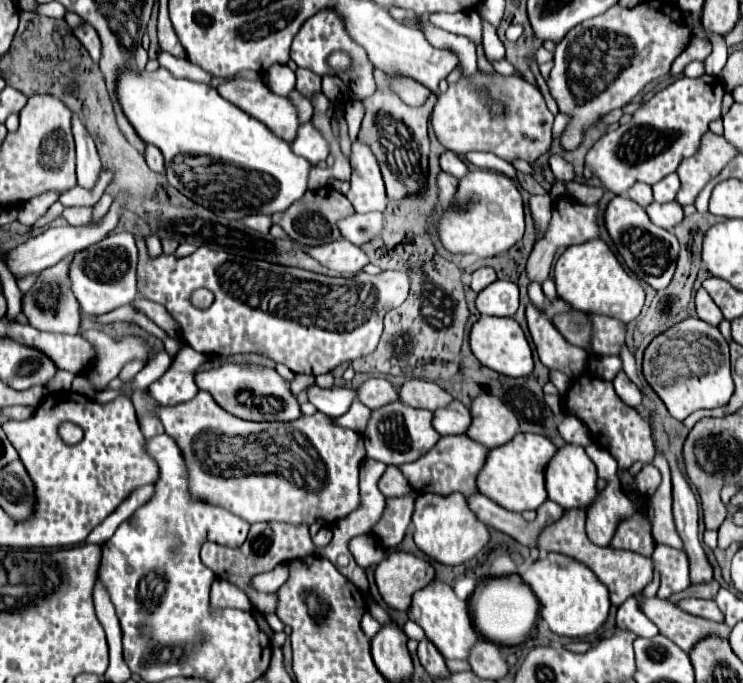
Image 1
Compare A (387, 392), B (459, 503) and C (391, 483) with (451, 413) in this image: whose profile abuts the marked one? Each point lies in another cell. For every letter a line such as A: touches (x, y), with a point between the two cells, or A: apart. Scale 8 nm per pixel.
A: apart
B: apart
C: apart

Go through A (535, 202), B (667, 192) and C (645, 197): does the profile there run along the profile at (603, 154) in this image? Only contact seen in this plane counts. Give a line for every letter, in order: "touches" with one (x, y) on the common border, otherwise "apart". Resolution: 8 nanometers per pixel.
A: apart
B: touches (663, 177)
C: touches (635, 184)

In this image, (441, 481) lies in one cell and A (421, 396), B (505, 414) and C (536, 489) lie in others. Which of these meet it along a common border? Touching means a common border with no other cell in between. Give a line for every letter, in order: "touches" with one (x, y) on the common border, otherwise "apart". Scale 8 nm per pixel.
A: apart
B: touches (476, 441)
C: touches (480, 469)

